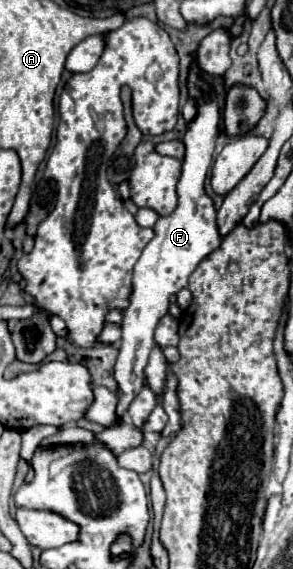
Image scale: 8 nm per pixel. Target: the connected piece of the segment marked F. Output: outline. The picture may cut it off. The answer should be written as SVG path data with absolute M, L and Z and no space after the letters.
M193 61L191 73L189 73L189 95L197 99L197 117L189 123L187 133L183 137L187 151L185 151L185 161L183 161L183 173L177 183L179 205L171 215L159 217L159 221L155 223L155 237L143 249L139 261L135 263L131 305L123 313L123 323L121 323L123 337L121 337L119 357L115 363L115 379L119 383L119 405L117 405L119 415L127 411L129 403L135 399L137 391L143 387L141 383L143 369L147 365L147 357L151 349L155 347L153 333L159 319L169 309L169 297L179 293L183 287L187 287L187 279L195 271L195 267L211 251L215 251L221 245L221 235L217 229L217 211L211 197L205 193L205 177L213 161L215 137L219 133L221 115L219 115L217 103L215 101L205 103L197 87L209 87L209 85L199 79L199 67L197 67L197 61Z

